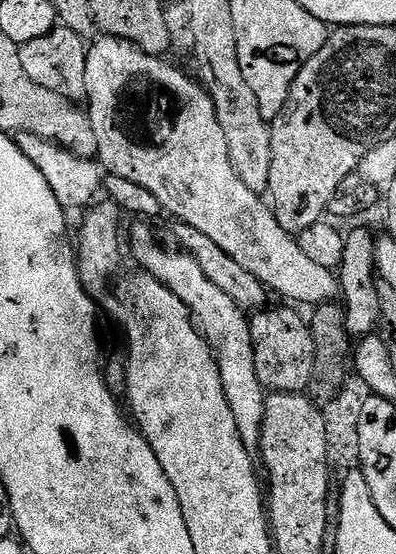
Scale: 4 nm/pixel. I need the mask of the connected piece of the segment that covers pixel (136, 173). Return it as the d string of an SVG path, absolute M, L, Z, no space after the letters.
M100 36L88 45L87 59L85 60L85 84L83 85L85 109L91 115L93 132L97 135L97 148L99 149L97 158L102 169L107 174L116 174L125 180L133 180L133 184L141 184L141 188L149 188L149 192L153 192L153 196L157 196L157 200L161 200L164 211L168 215L172 214L172 219L197 228L197 232L205 232L205 236L209 236L209 240L213 240L213 244L217 244L217 248L221 248L221 252L233 256L233 260L237 260L237 264L241 264L241 268L245 268L245 272L257 276L257 280L261 280L261 284L266 286L272 295L280 294L283 297L280 299L291 304L298 304L300 307L307 306L306 308L314 308L320 306L322 302L338 299L340 293L336 271L321 268L321 264L309 260L309 256L305 256L305 252L301 252L299 243L293 235L285 232L285 228L281 228L281 224L275 219L275 211L271 209L270 205L260 195L254 194L249 188L245 188L245 184L241 184L237 172L233 172L233 164L229 160L229 140L225 140L225 131L221 129L221 124L217 120L217 112L213 108L213 100L209 97L207 91L199 85L192 75L190 78L189 75L182 74L177 67L170 66L169 63L163 61L167 60L153 54L146 54L141 48L137 48L123 38Z

